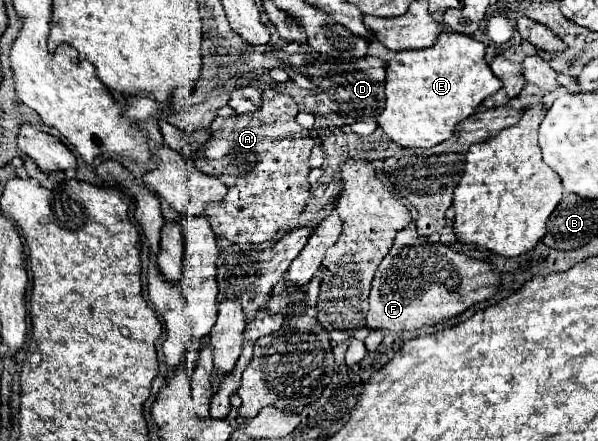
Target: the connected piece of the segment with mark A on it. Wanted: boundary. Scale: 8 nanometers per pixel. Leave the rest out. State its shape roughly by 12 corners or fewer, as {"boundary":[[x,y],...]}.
{"boundary":[[275,88],[215,118],[195,168],[227,186],[217,236],[259,244],[297,224],[315,142]]}

